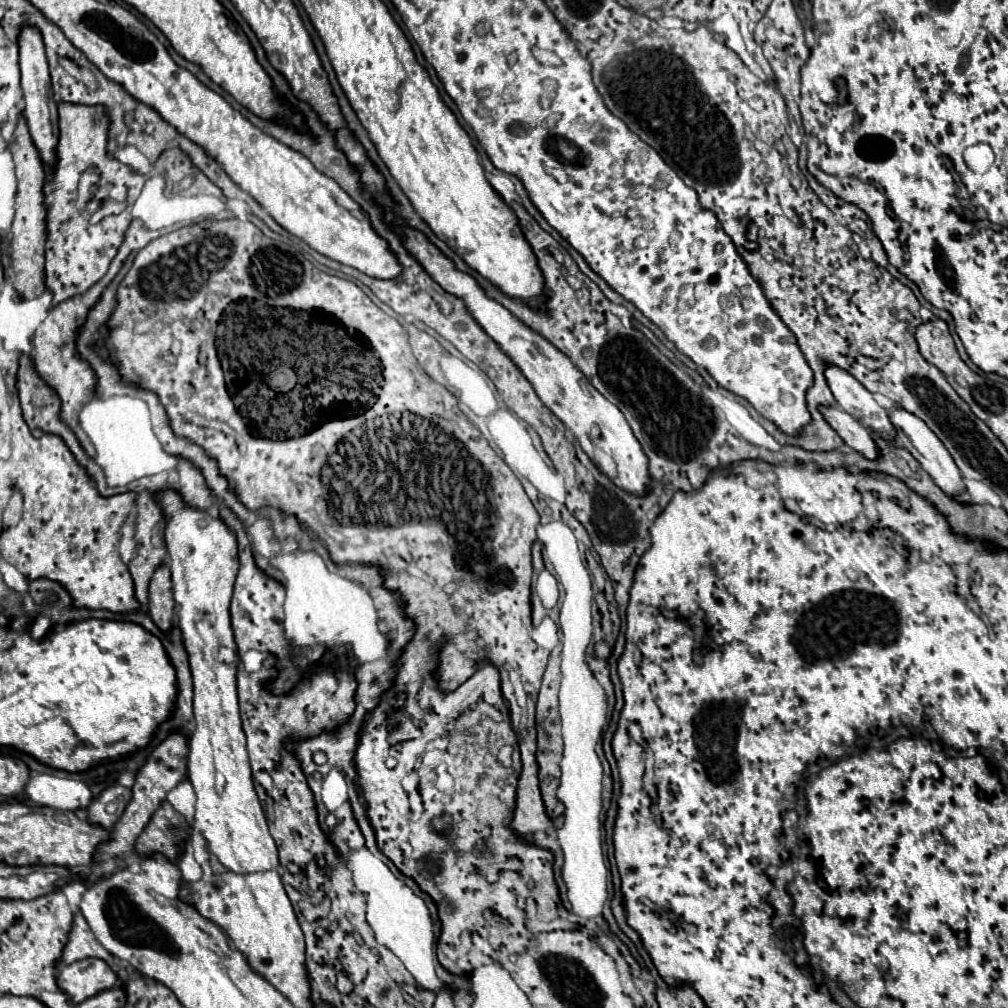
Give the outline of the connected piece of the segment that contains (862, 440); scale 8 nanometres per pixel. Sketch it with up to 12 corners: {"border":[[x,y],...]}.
{"border":[[821,408],[839,436],[861,456],[881,456],[871,432],[839,408]]}

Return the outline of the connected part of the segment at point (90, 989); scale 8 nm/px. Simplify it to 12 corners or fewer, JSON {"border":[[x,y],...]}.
{"border":[[101,958],[59,970],[57,984],[79,1004],[119,982]]}

